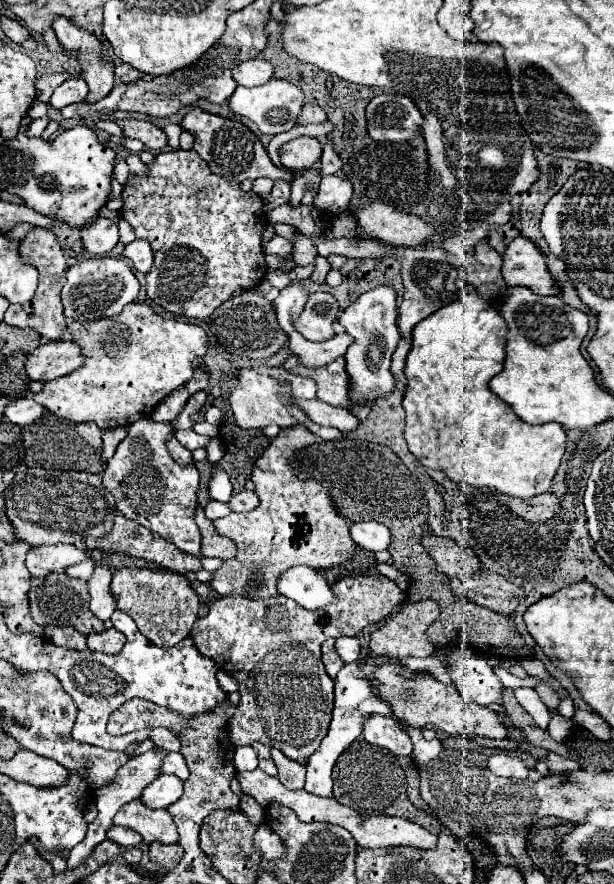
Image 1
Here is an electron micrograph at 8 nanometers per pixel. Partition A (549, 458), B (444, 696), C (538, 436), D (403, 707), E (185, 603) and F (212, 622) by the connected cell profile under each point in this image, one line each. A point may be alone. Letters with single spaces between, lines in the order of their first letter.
A C
B D
E
F

